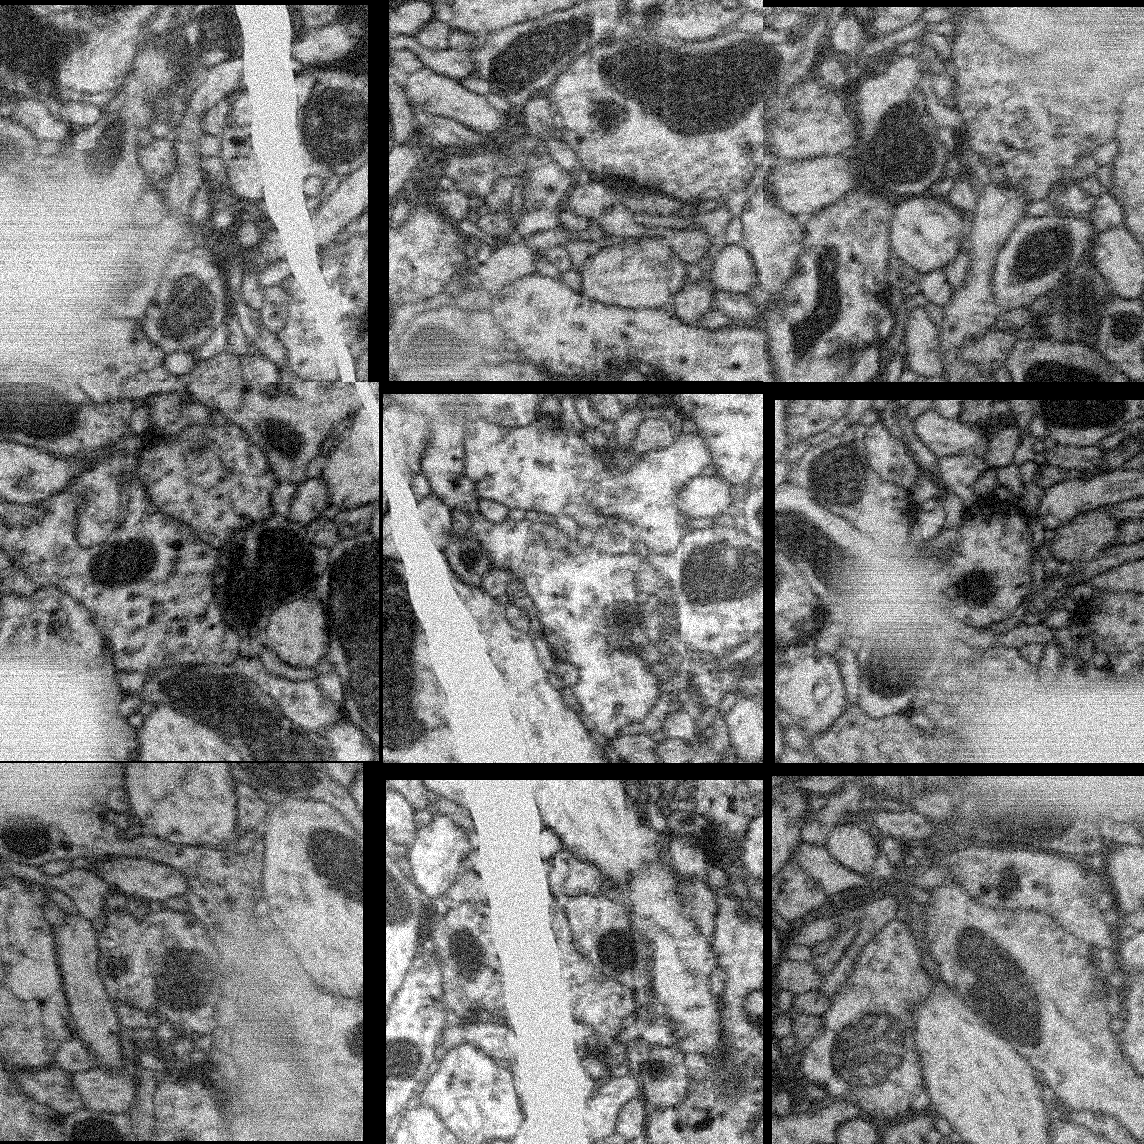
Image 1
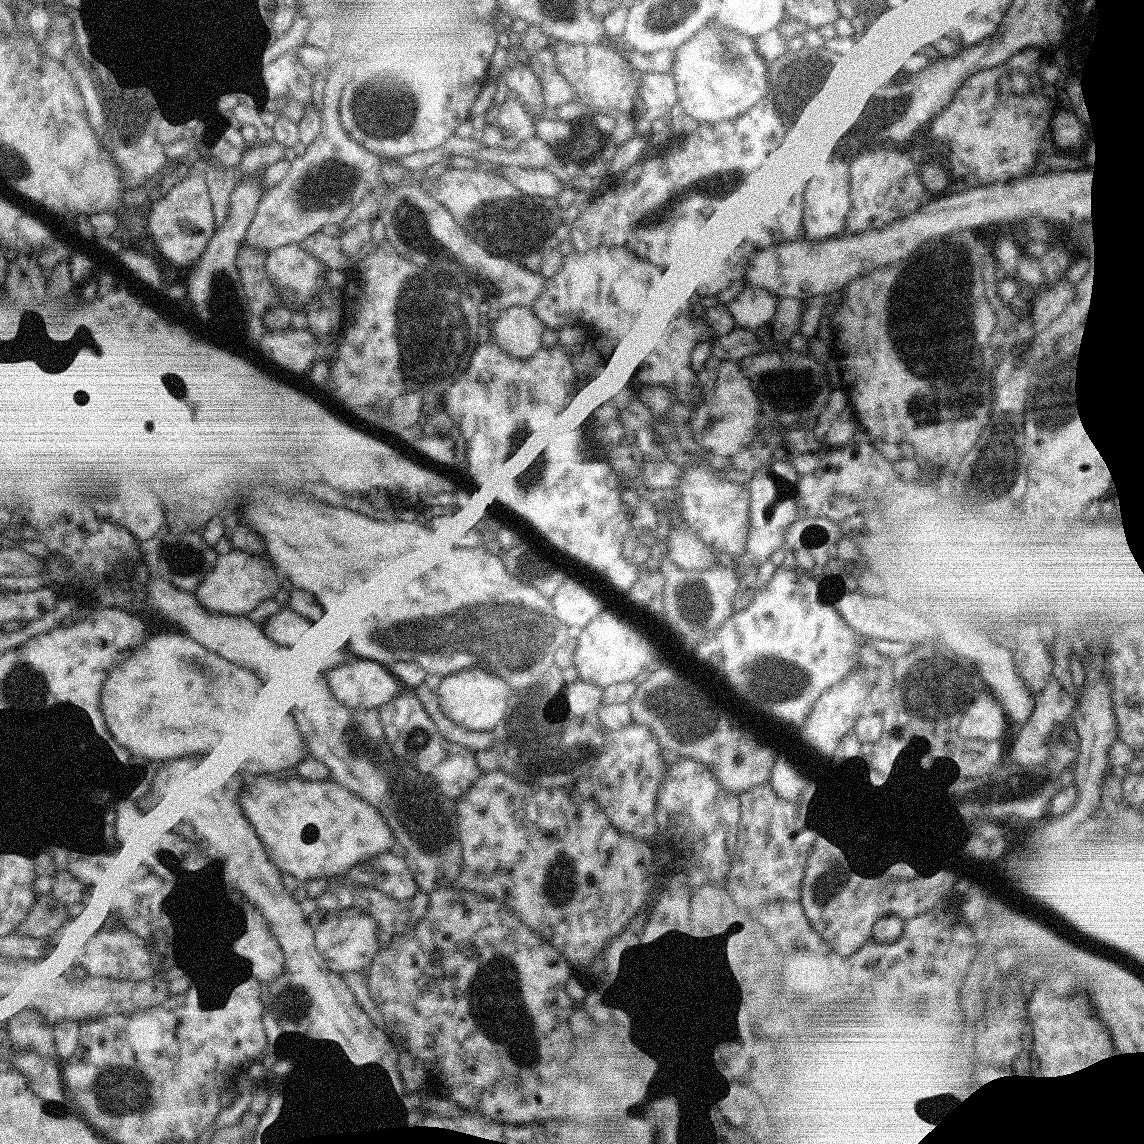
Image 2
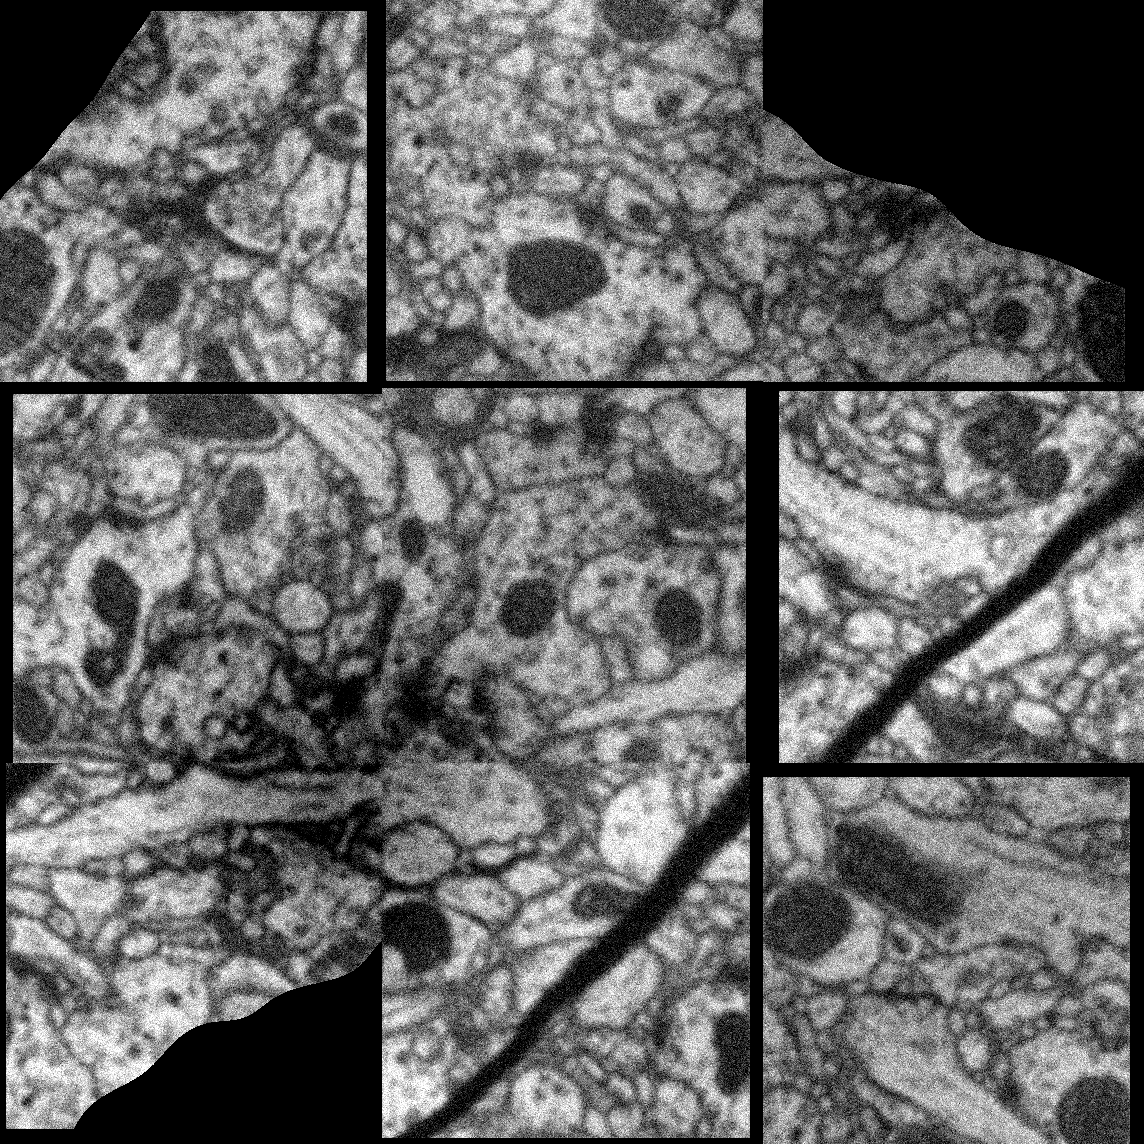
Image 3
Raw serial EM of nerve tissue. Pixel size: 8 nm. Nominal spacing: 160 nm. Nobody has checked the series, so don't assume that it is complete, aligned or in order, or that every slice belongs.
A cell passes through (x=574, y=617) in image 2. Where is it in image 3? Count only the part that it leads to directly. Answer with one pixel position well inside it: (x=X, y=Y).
(x=721, y=313)

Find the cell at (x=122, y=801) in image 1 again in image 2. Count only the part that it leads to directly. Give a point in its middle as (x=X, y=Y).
(x=396, y=917)

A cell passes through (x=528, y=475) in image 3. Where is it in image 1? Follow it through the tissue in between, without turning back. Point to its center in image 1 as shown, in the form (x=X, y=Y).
(x=290, y=426)

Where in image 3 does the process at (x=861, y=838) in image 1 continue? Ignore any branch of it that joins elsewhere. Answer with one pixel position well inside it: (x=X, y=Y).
(x=870, y=630)

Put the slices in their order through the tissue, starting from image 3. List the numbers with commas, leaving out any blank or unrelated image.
3, 2, 1

